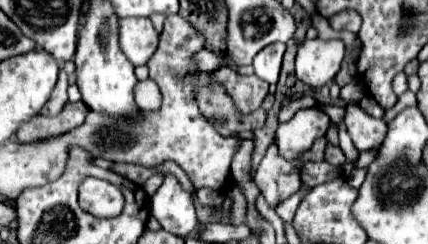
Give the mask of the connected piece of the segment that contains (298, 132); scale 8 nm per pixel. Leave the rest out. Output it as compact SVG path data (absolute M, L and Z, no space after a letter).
M318 108L298 110L292 120L284 122L276 130L276 144L284 158L298 158L306 152L318 136L328 130L330 118Z

